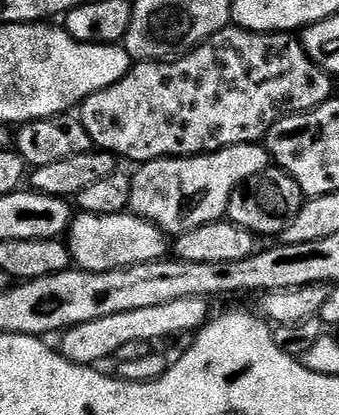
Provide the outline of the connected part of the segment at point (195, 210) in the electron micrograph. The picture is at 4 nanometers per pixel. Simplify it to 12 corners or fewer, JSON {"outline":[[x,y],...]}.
{"outline":[[264,144],[147,161],[128,212],[166,235],[222,220]]}

